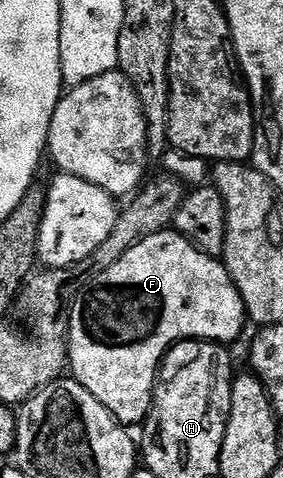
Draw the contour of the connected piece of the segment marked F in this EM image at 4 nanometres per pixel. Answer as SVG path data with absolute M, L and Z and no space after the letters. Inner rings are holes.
M154 233L137 243L113 267L92 277L70 302L69 369L124 427L142 426L155 398L155 379L168 349L180 341L217 341L232 343L243 333L243 317L248 311L224 262L205 255L180 233Z

